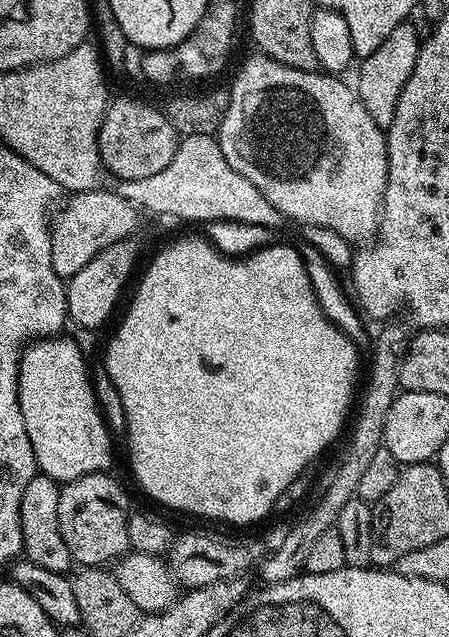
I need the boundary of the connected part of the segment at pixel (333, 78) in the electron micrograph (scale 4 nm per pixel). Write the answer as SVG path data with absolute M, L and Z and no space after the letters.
M265 55L253 56L239 67L234 82L228 85L230 102L216 132L220 151L224 151L224 159L228 159L228 163L232 163L232 167L236 171L240 171L240 175L244 175L244 179L248 179L248 183L256 183L256 187L262 192L264 199L268 199L268 203L272 203L272 207L276 207L276 211L281 213L283 218L290 220L291 217L292 220L299 221L302 227L331 229L336 231L336 235L340 235L351 243L369 242L378 231L382 200L388 179L388 151L386 150L385 132L372 119L372 115L368 115L368 111L364 111L364 103L360 103L357 92L351 86L349 89L342 82L341 76L288 67L284 63L273 61L271 57Z

